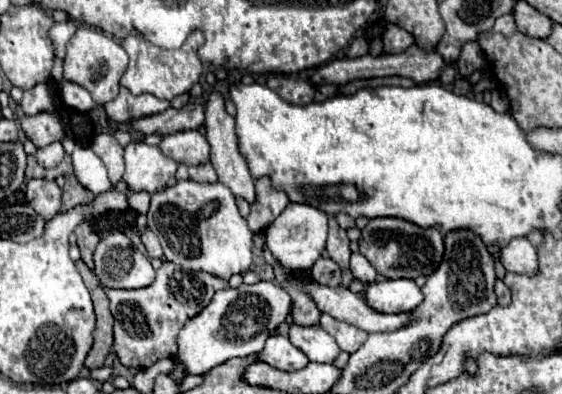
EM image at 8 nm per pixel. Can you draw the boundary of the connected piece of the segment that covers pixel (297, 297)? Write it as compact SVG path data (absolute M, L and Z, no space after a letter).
M264 249L264 257L266 257L266 261L274 267L274 275L276 275L278 283L290 293L290 297L292 297L292 301L294 301L292 321L298 323L298 325L304 325L304 327L308 327L308 325L318 325L322 313L320 313L318 307L312 303L312 299L310 299L304 291L300 291L300 287L298 287L296 283L292 283L292 281L286 277L286 271L284 271L284 269L280 267L280 263L270 255L268 249Z

